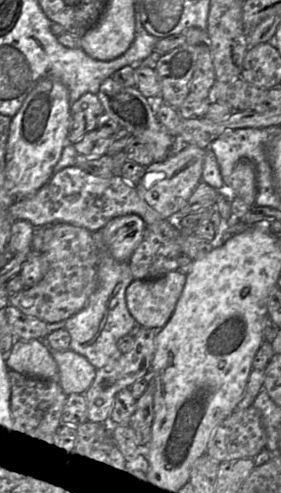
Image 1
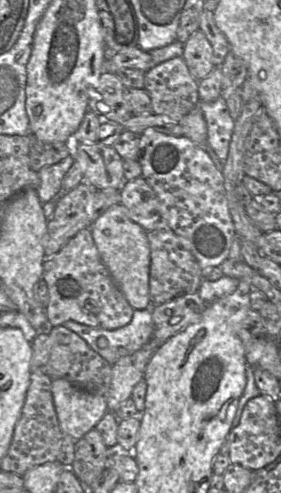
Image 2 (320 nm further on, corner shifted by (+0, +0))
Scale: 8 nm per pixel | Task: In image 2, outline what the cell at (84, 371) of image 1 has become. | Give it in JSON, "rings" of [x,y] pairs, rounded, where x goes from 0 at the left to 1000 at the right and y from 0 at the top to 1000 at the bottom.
{"rings":[[[224,767],[181,773],[189,817],[228,882],[270,895],[384,836],[374,803],[317,797]]]}

